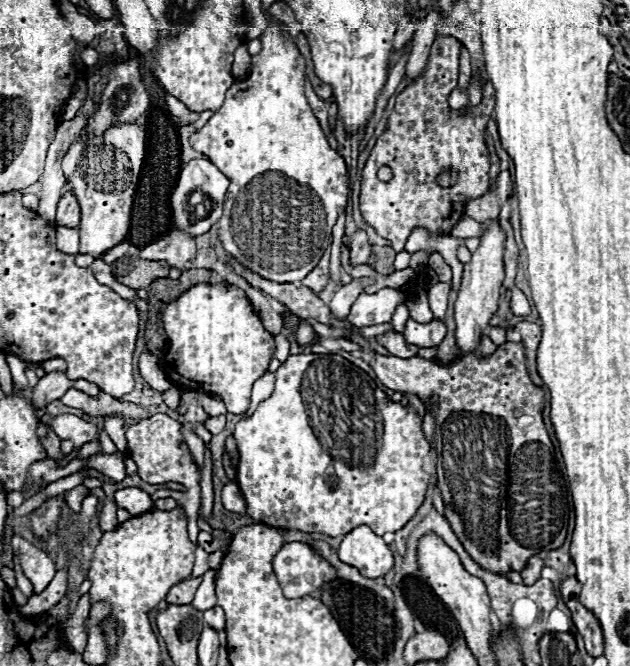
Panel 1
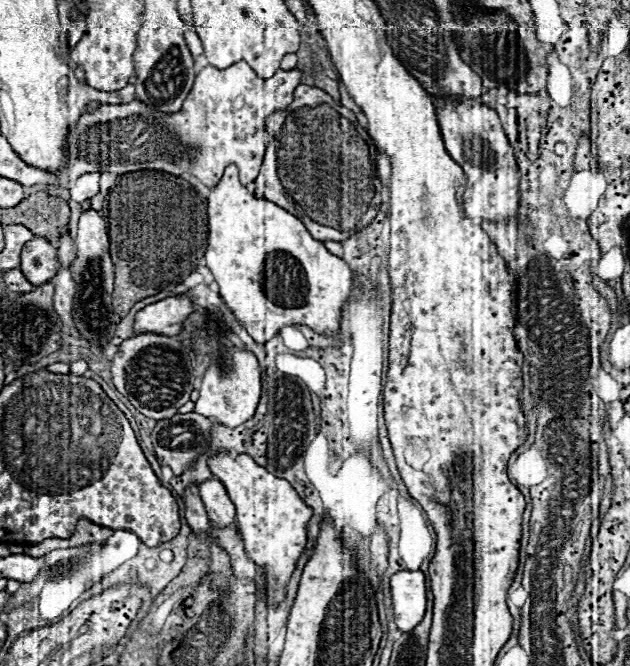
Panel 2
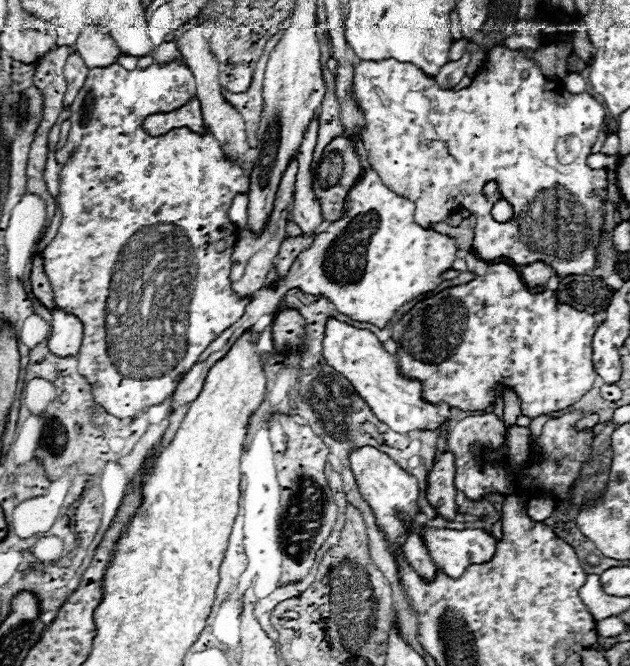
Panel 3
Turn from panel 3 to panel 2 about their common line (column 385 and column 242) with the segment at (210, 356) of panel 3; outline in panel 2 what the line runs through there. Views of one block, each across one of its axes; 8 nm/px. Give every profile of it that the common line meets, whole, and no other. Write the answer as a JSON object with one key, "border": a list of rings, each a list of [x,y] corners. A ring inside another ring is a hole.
{"border":[[[236,164],[226,166],[222,180],[208,196],[208,248],[204,260],[220,286],[220,296],[228,310],[256,342],[274,338],[282,326],[290,324],[306,324],[320,334],[332,336],[340,332],[342,306],[352,290],[352,270],[342,258],[330,254],[320,240],[314,240],[296,216],[270,200],[250,194],[238,180]]]}

